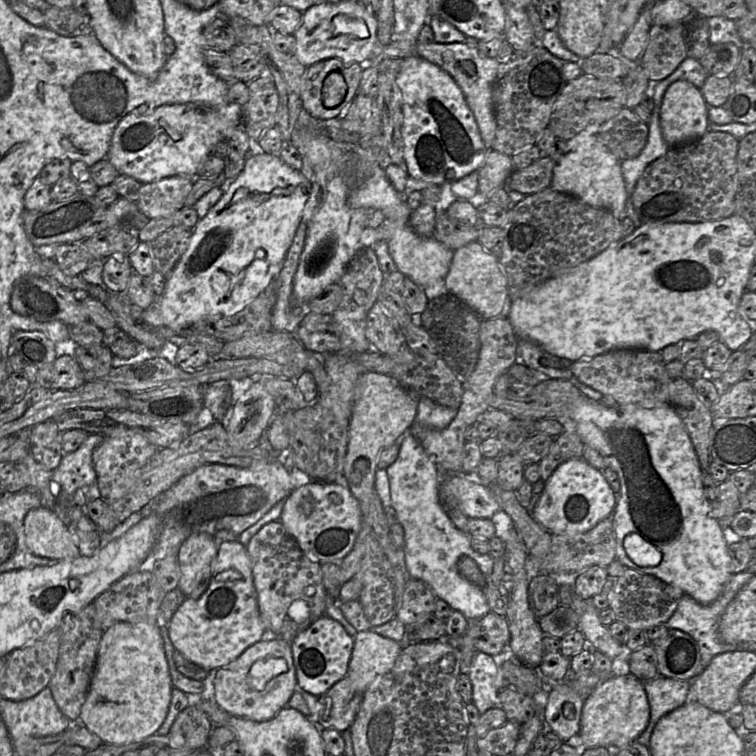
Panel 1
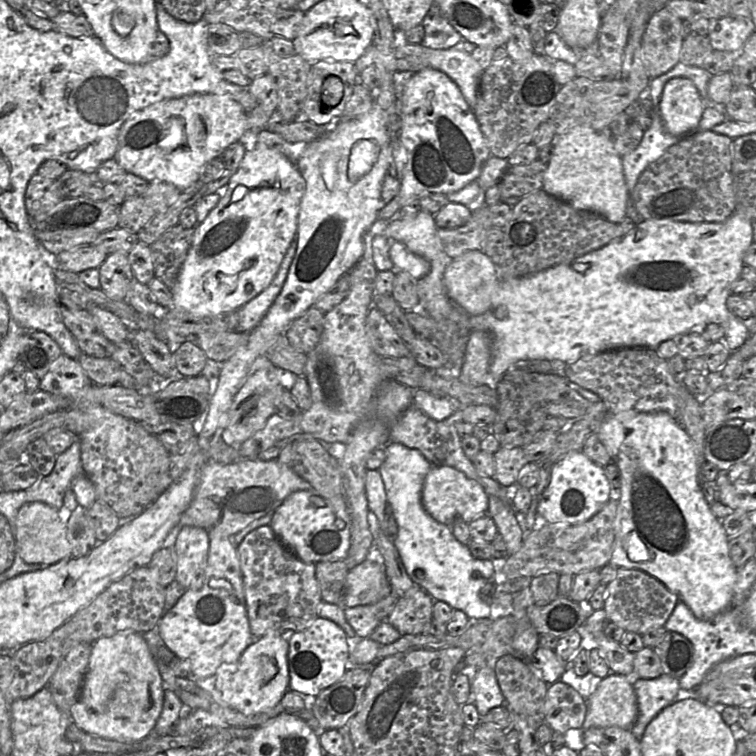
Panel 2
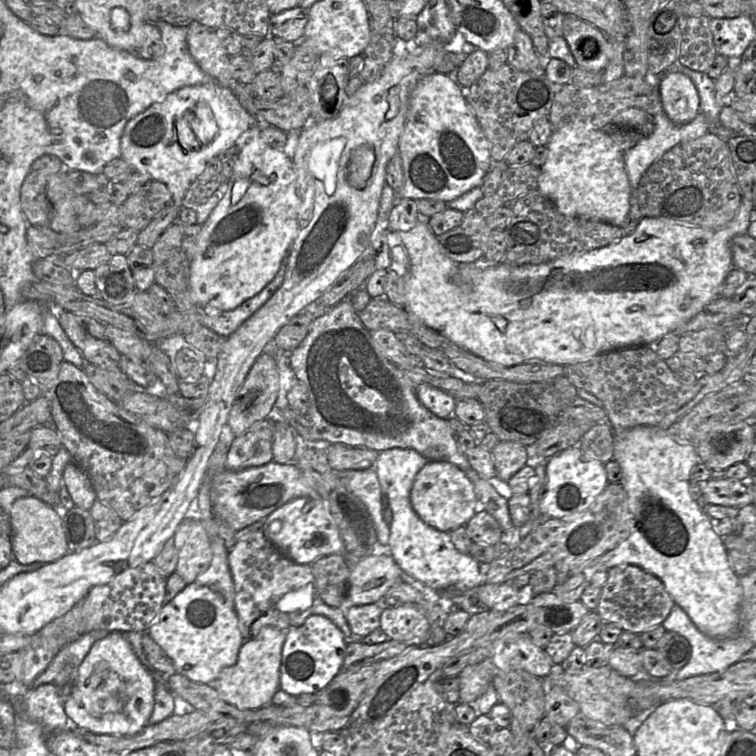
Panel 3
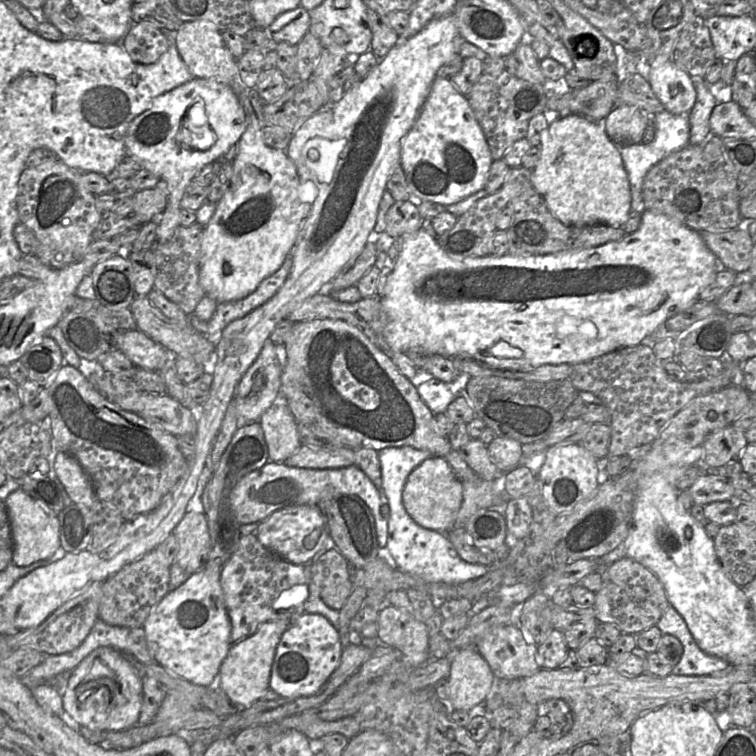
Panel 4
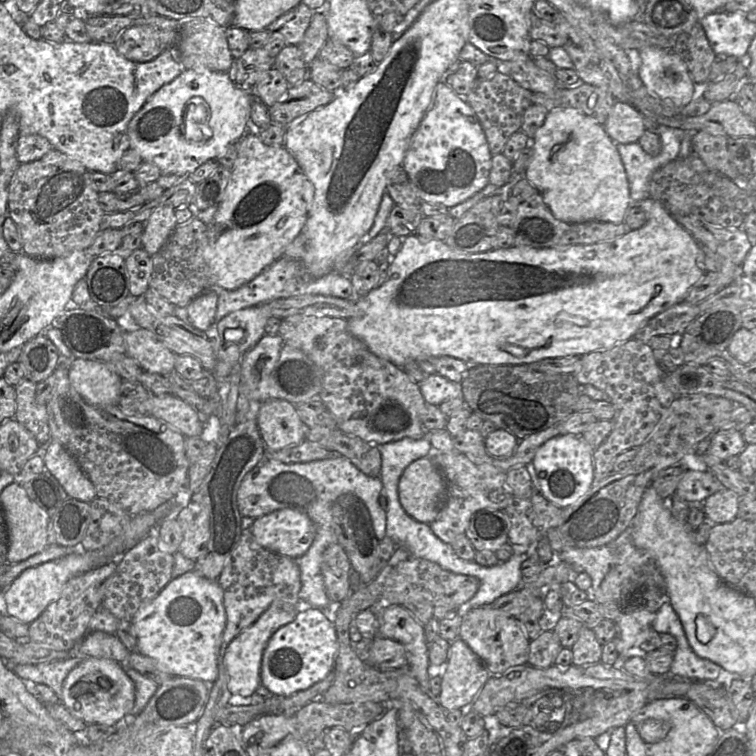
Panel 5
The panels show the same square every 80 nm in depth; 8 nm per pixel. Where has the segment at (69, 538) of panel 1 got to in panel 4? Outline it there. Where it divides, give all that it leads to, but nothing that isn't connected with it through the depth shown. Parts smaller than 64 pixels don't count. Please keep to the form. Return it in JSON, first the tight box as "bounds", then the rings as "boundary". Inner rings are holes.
{"bounds":[5,488,61,567],"boundary":[[[22,488],[12,492],[5,500],[13,539],[12,563],[24,567],[51,558],[61,547],[58,516],[44,509]]]}

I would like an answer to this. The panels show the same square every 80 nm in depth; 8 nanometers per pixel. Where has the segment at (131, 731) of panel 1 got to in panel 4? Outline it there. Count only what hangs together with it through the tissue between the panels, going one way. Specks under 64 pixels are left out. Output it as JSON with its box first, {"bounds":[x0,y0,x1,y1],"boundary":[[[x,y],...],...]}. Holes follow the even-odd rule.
{"bounds":[62,646,143,731],"boundary":[[[102,646],[73,669],[62,699],[65,712],[81,726],[121,731],[138,723],[143,701],[142,681],[124,654]]]}

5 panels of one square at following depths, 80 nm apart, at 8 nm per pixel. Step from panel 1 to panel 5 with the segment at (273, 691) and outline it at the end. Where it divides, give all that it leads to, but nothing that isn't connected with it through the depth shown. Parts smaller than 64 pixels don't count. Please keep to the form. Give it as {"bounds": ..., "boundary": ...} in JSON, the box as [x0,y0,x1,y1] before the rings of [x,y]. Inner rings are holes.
{"bounds":[225,600,301,697],"boundary":[[[283,600],[275,601],[251,626],[241,630],[231,640],[228,647],[225,647],[227,684],[233,695],[239,694],[242,697],[248,697],[253,695],[260,687],[261,660],[269,639],[279,628],[292,622],[301,607],[301,601],[296,606]]]}

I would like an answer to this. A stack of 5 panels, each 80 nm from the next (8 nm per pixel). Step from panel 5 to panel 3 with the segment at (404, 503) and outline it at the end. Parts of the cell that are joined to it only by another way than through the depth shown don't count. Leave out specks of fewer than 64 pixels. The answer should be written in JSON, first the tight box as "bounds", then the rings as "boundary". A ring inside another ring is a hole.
{"bounds":[410,461,479,532],"boundary":[[[428,461],[415,477],[410,502],[417,515],[433,528],[450,532],[468,521],[479,511],[474,484],[466,473],[446,461]]]}

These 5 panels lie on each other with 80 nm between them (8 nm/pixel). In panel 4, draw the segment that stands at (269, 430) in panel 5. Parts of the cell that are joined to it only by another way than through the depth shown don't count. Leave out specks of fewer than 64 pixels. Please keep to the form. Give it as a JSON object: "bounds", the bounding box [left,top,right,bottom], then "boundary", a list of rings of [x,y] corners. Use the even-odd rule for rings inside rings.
{"bounds":[258,404,303,463],"boundary":[[[272,404],[258,421],[264,432],[270,461],[284,463],[303,445],[298,423],[287,404]]]}

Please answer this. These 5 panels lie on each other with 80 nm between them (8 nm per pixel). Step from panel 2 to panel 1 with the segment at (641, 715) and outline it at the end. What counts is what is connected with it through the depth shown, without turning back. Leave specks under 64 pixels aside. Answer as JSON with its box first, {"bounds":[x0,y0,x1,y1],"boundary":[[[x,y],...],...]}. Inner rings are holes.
{"bounds":[636,675,691,747],"boundary":[[[658,675],[644,681],[643,686],[650,706],[650,719],[647,728],[636,741],[648,747],[651,734],[660,718],[691,699],[691,682]]]}

